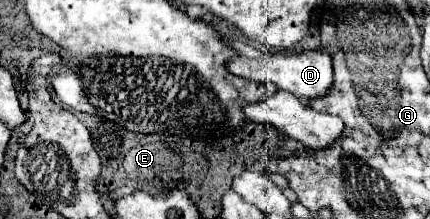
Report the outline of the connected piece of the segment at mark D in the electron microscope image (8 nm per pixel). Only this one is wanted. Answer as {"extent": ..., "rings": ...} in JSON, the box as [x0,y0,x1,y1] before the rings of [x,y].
{"extent":[228,51,332,105],"rings":[[[316,51],[316,53],[302,53],[302,55],[274,55],[270,59],[248,59],[248,57],[236,57],[228,63],[228,69],[244,79],[258,81],[258,83],[274,83],[278,89],[284,89],[298,97],[304,105],[308,105],[312,99],[324,97],[332,87],[332,57],[328,51]]]}

